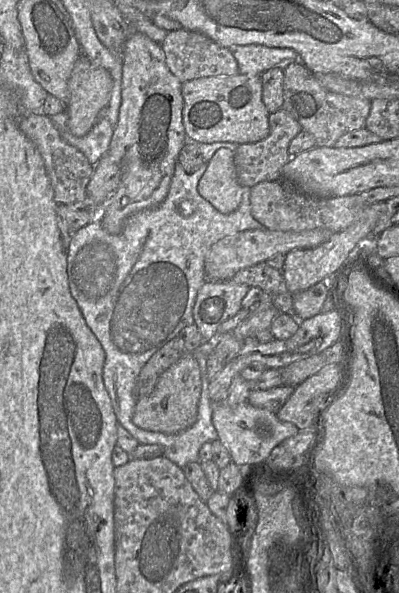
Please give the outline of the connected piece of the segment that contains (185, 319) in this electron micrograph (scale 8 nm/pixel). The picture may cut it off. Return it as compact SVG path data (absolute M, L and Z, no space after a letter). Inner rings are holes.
M233 142L195 143L204 162L191 174L186 173L177 162L168 194L161 204L130 216L125 221L122 231L115 235L108 233L102 227L100 220L94 218L86 226L72 233L67 257L67 274L71 295L77 302L87 326L96 336L105 352L103 381L118 422L140 444L161 445L163 456L180 468L190 462L197 462L201 446L206 442L212 443L218 439L218 434L212 423L214 404L209 398L208 386L210 380L206 374L207 356L214 352L214 343L203 341L191 353L197 360L200 369L201 394L198 403L197 420L184 431L175 434L165 434L143 430L132 422L133 412L138 401L135 395L137 377L154 353L177 337L183 328L194 324L193 306L199 289L207 281L204 271L204 260L210 247L226 236L246 230L266 229L251 214L250 187L242 186L240 205L230 214L220 213L198 193L199 180L215 152L218 149L226 148L234 153L238 144Z

